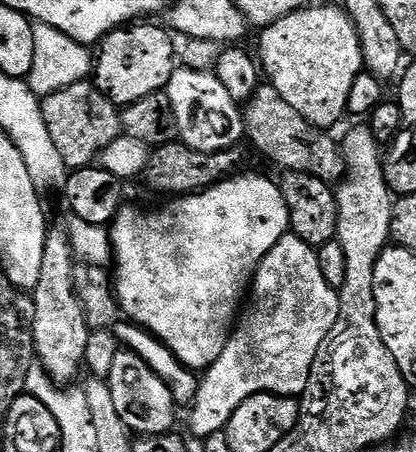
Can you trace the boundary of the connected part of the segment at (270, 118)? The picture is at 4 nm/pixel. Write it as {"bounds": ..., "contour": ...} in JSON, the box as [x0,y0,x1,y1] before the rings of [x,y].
{"bounds":[244,83,346,183],"contour":[[[269,83],[259,84],[258,90],[253,93],[249,101],[244,105],[244,120],[246,123],[245,136],[250,137],[250,141],[267,157],[270,161],[275,161],[279,165],[279,170],[291,173],[292,171],[300,171],[306,175],[316,175],[316,179],[324,179],[331,183],[341,182],[346,176],[346,161],[342,158],[342,146],[337,140],[330,138],[329,132],[318,129],[312,123],[308,123],[308,119],[304,119],[304,115],[300,115],[300,111],[296,111],[296,107],[291,107],[284,99],[284,95],[280,95],[280,91],[276,91],[276,87]]]}

